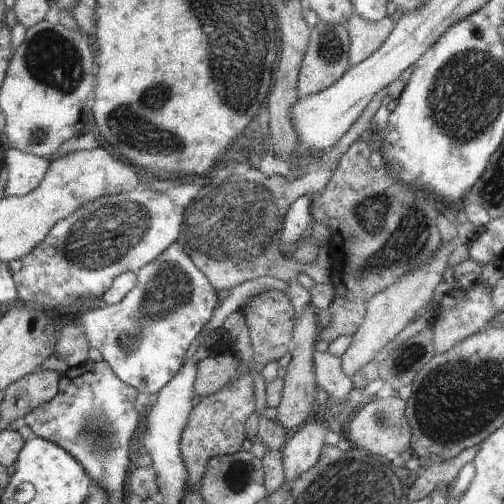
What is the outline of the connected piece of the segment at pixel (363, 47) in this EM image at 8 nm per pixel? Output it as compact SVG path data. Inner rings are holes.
M352 14L346 25L349 34L349 63L351 66L360 64L374 54L384 44L386 37L394 27L394 22L388 16L373 23L363 19L360 15Z

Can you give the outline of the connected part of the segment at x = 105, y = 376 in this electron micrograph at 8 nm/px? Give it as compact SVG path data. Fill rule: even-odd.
M104 359L100 361L88 360L84 364L81 364L80 367L69 368L64 374L62 374L61 379L59 380L58 394L42 406L37 406L35 409L28 411L22 420L26 423L28 428L32 429L32 432L34 432L36 437L56 443L58 446L64 448L64 450L67 450L74 458L76 458L76 460L78 460L80 466L84 467L84 470L88 473L92 482L95 481L102 490L105 490L106 494L120 494L120 492L123 491L124 484L129 474L128 464L130 464L130 461L128 460L128 450L131 448L130 440L132 440L132 436L134 436L134 432L136 432L136 428L138 428L138 424L140 424L140 420L142 418L137 413L135 407L138 395L139 392L133 386L122 382L116 374L114 374L114 371Z

